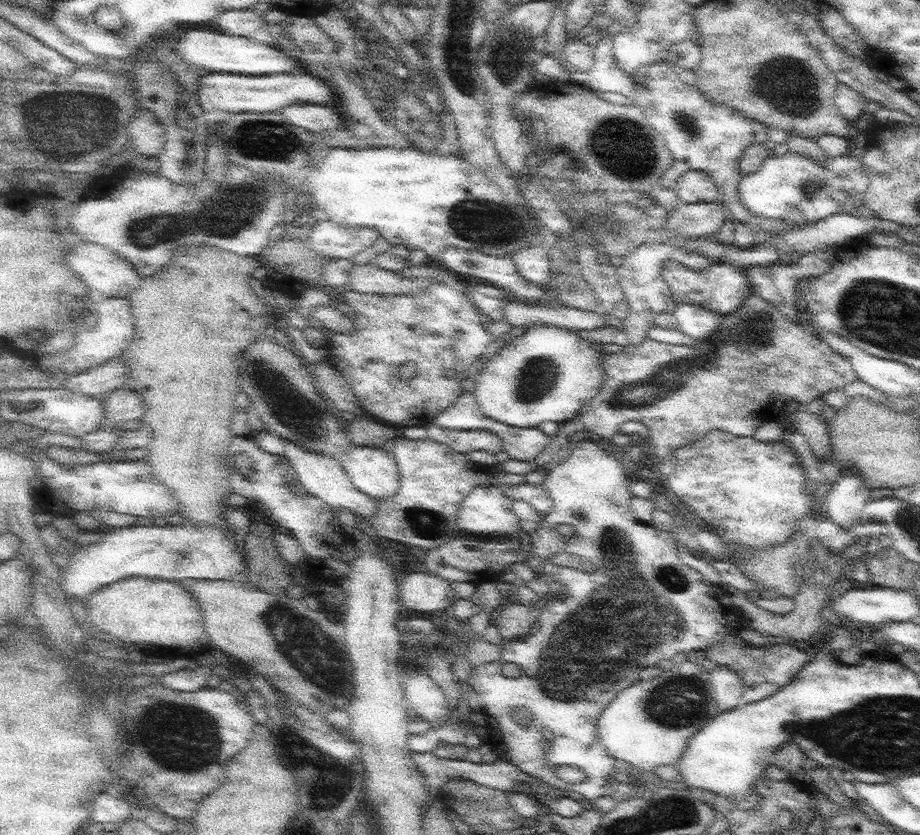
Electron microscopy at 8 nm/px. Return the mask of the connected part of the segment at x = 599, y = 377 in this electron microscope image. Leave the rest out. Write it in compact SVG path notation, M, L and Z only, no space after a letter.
M535 325L505 344L500 352L484 358L480 374L475 378L475 405L487 414L492 422L502 421L516 428L534 428L542 422L566 422L580 418L587 404L600 391L604 382L605 356L603 344L590 343L576 335L576 331L563 330L556 325Z

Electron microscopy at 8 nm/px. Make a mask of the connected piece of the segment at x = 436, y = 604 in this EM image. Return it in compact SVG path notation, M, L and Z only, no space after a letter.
M408 572L400 584L399 597L404 609L422 613L449 611L458 599L450 580L428 572Z

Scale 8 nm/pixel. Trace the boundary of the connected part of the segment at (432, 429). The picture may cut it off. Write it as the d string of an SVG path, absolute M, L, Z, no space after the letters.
M428 423L427 432L428 439L435 442L442 442L450 449L468 453L476 450L488 451L488 454L496 455L500 451L504 451L502 438L497 433L489 430L450 430L450 428L442 428L438 424Z

